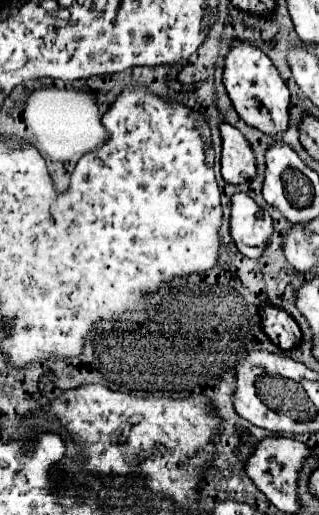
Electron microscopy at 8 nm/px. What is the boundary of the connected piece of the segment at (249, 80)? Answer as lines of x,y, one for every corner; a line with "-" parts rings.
233,40
225,56
223,66
223,84
227,94
237,110
237,114
253,128
259,128
265,134
279,134
287,130
289,122
289,90
279,76
277,68
271,64
269,56
255,48
251,42

